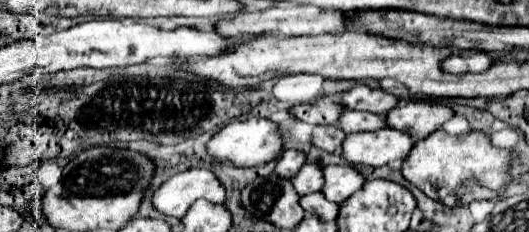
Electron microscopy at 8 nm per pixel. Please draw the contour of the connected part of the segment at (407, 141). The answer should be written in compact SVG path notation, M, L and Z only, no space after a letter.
M387 127L383 131L347 135L341 155L351 165L381 167L405 159L413 145L415 141L411 141L411 135Z

